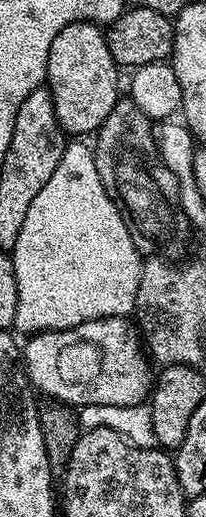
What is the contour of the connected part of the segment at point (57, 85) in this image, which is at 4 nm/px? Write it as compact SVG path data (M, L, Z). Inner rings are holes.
M76 21L51 42L47 59L47 88L53 96L57 123L69 135L90 135L100 130L101 124L118 108L117 72L119 66L109 50L109 38L102 26L88 21Z

